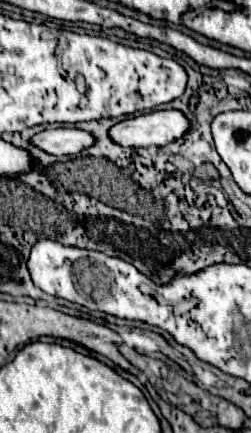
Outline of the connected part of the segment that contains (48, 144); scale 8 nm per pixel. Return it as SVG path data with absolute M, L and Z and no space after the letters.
M46 128L38 132L32 142L40 146L44 152L62 156L62 154L78 154L96 142L92 132L78 130L78 128Z

